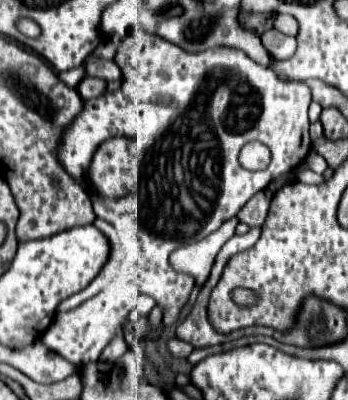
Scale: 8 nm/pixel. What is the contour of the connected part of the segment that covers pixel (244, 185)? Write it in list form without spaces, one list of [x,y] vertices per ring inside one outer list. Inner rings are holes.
[[[122,28],[119,41],[114,60],[124,74],[122,88],[114,94],[102,94],[96,100],[84,102],[82,114],[68,126],[62,138],[62,146],[58,150],[62,166],[82,184],[86,182],[86,174],[96,150],[108,138],[134,136],[138,144],[144,144],[144,162],[148,162],[148,166],[144,166],[142,170],[142,186],[138,192],[132,192],[124,198],[104,198],[92,192],[94,214],[110,222],[116,228],[116,233],[121,234],[118,236],[118,270],[100,294],[86,300],[74,310],[56,314],[54,322],[42,336],[42,342],[50,350],[56,350],[60,356],[72,362],[78,372],[88,362],[96,362],[100,358],[102,350],[116,338],[132,310],[137,309],[142,316],[147,316],[154,306],[162,306],[164,326],[170,326],[178,318],[178,312],[184,308],[194,288],[194,278],[190,274],[176,272],[172,268],[168,260],[170,254],[176,248],[196,240],[204,240],[208,234],[218,230],[228,218],[236,216],[238,210],[256,192],[264,190],[274,178],[298,167],[312,148],[309,134],[311,123],[308,117],[312,93],[307,84],[276,78],[270,68],[260,66],[254,60],[244,62],[244,58],[248,56],[240,50],[212,48],[206,52],[188,52],[140,28]],[[218,66],[222,67],[218,68],[218,72],[214,70],[214,76],[218,78],[206,78],[206,74]],[[254,140],[266,144],[272,152],[272,162],[266,170],[246,170],[238,162],[242,146]]]

